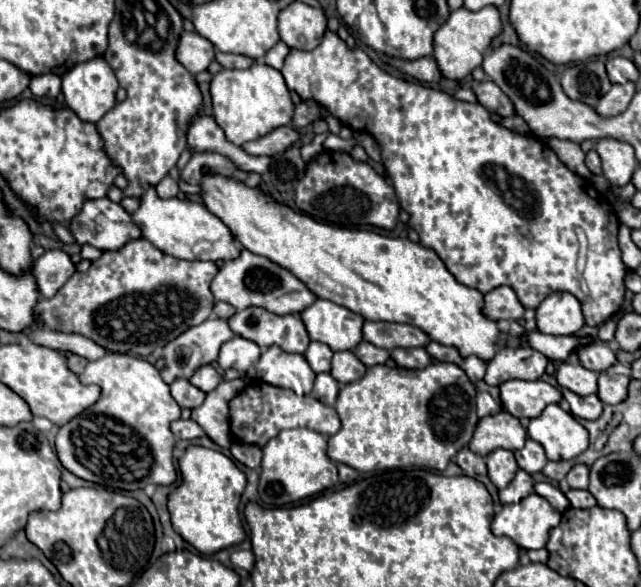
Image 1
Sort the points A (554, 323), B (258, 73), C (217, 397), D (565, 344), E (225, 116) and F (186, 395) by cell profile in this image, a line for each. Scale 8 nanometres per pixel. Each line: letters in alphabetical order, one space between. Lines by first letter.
A
B E
C
D
F

